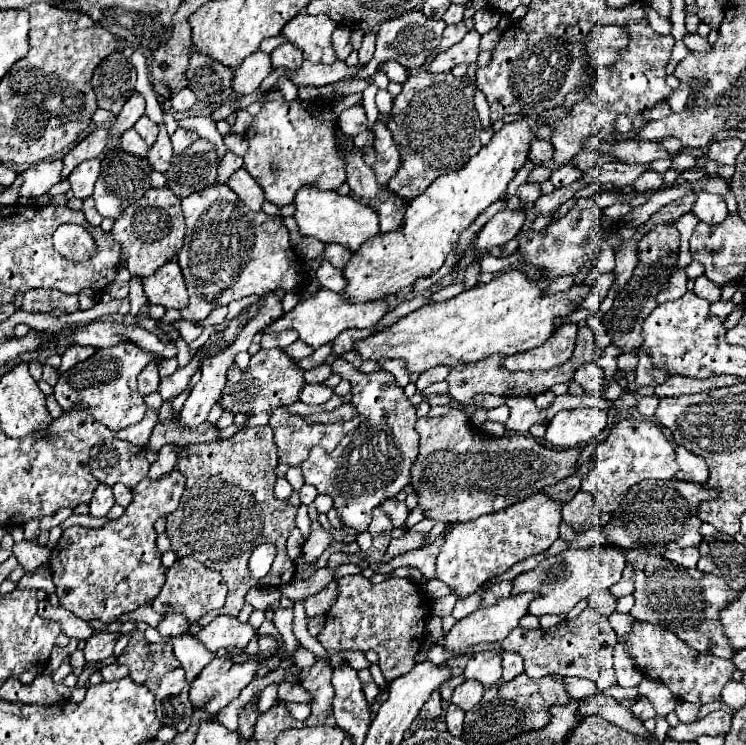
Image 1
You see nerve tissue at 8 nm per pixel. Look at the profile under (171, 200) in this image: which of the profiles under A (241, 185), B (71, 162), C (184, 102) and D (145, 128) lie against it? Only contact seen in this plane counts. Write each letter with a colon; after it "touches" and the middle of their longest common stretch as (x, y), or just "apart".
A: apart
B: apart
C: apart
D: apart

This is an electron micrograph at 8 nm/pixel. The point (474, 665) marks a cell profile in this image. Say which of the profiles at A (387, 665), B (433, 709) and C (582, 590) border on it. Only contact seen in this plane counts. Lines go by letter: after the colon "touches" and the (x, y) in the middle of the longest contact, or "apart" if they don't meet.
A: apart
B: apart
C: apart

